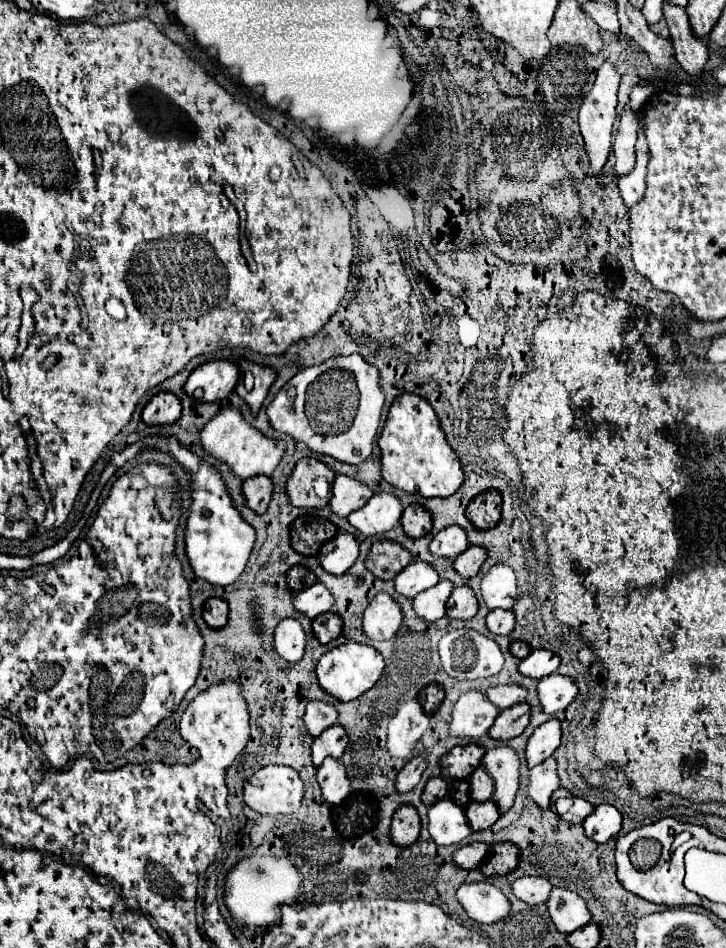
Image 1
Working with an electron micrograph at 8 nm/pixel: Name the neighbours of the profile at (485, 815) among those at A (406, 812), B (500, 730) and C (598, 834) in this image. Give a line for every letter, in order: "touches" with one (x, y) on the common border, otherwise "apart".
A: apart
B: apart
C: apart

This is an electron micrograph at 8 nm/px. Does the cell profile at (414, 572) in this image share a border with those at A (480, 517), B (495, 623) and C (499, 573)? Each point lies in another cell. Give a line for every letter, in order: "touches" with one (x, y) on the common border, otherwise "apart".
A: apart
B: apart
C: apart

